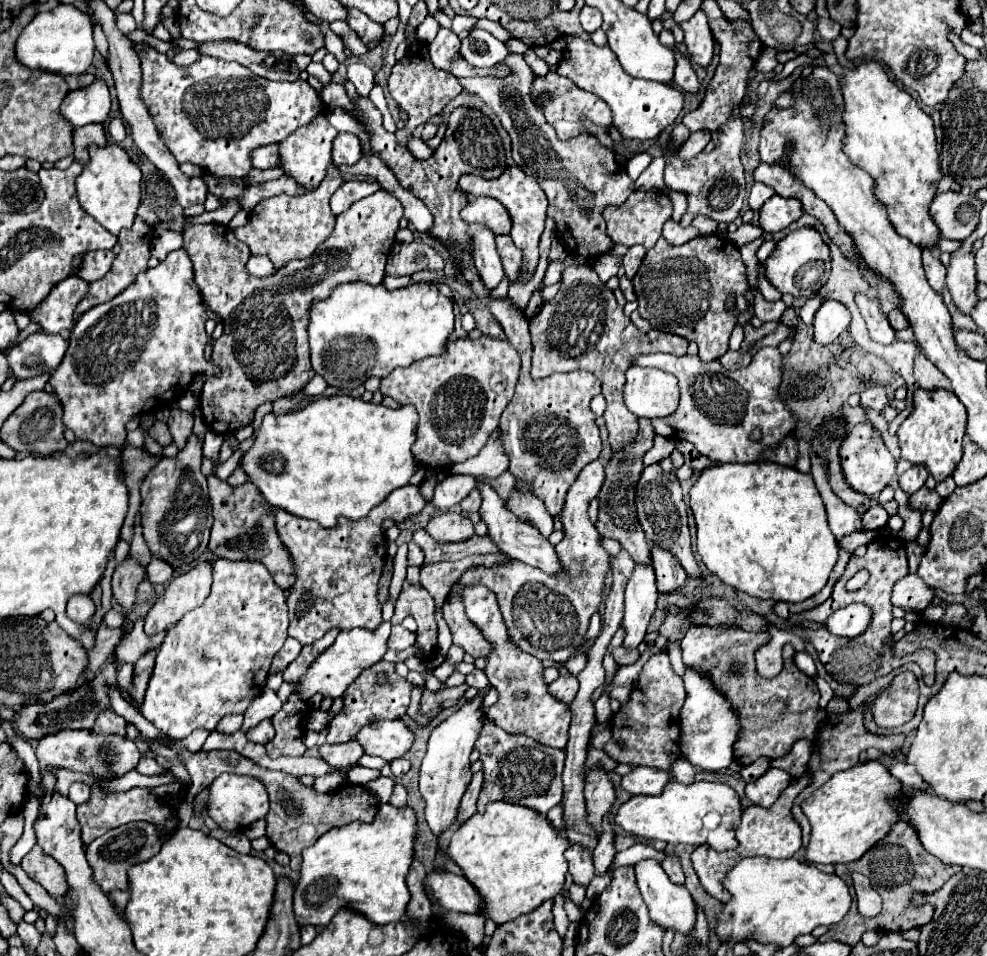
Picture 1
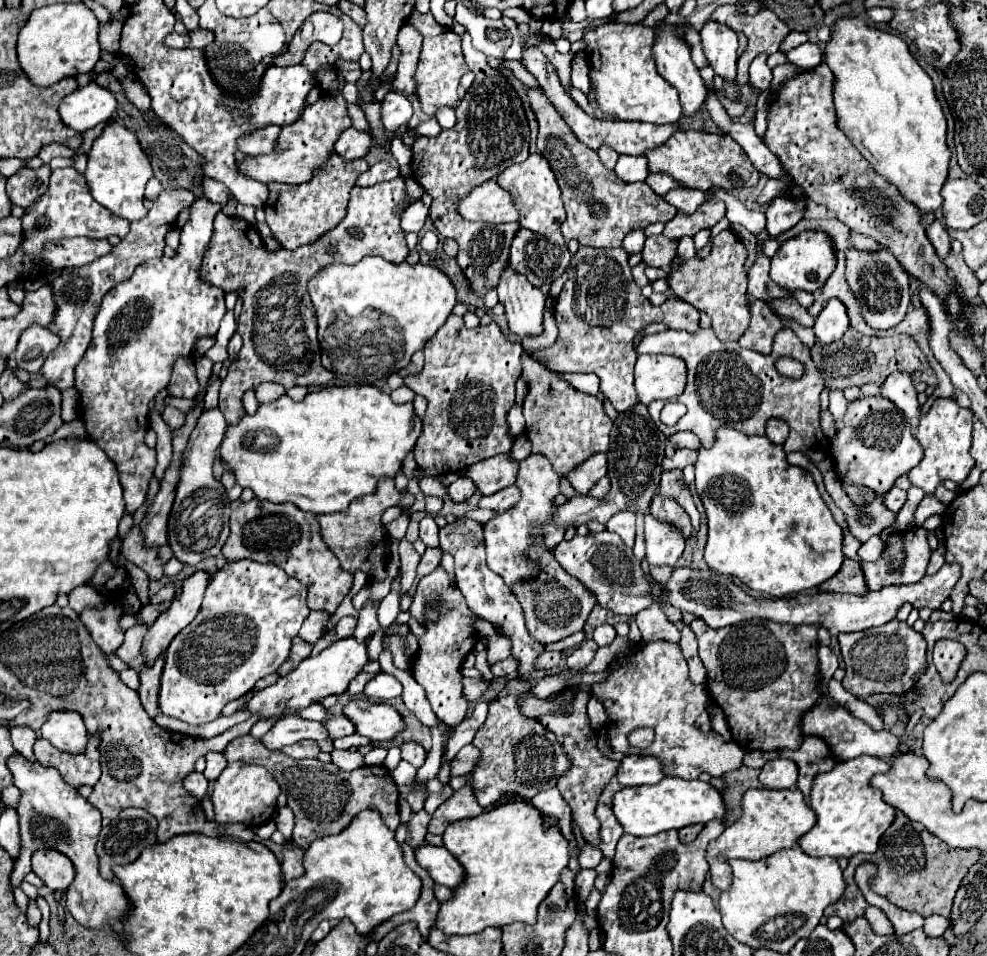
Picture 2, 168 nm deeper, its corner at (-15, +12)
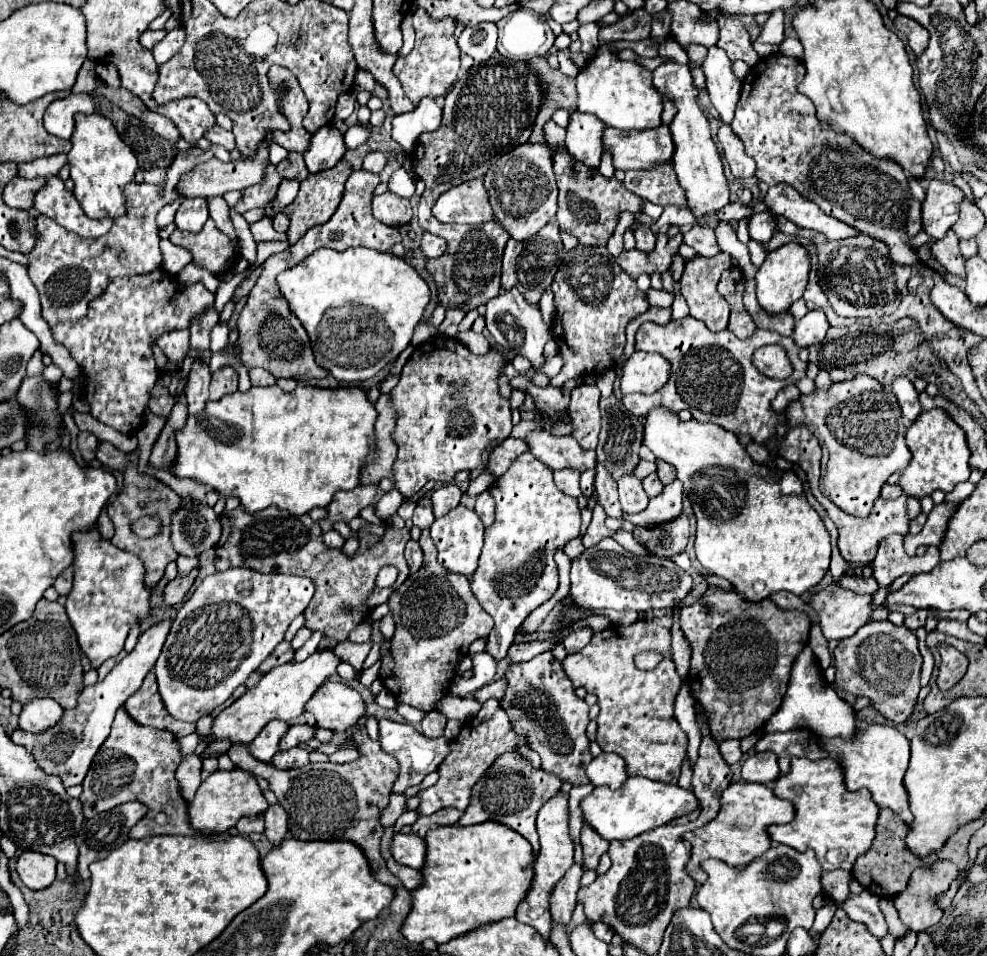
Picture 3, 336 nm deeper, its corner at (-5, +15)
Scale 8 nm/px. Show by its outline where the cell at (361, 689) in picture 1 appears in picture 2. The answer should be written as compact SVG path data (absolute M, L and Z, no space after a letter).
M329 718L325 722L325 728L327 728L327 740L329 742L333 742L337 738L343 738L343 736L349 736L349 734L355 732L351 720L347 720L347 718Z

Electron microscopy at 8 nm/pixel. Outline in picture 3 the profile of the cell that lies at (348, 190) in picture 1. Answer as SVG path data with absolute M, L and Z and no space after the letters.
M375 151L375 153L369 153L365 159L363 159L363 171L369 171L369 173L381 173L381 169L385 167L387 163L387 155Z

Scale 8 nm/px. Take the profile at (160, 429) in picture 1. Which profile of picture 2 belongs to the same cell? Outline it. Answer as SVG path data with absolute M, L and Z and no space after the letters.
M167 406L167 408L163 410L163 420L165 420L165 424L167 424L171 430L175 430L175 428L179 428L179 426L185 422L185 414L183 414L181 410L173 408L173 406Z

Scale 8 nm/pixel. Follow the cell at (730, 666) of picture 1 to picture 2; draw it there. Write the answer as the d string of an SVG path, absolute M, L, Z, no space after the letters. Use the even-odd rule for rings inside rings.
M695 618L689 628L699 642L699 658L707 668L707 694L723 710L733 742L743 750L799 748L803 740L801 718L819 698L819 624L793 626L755 618L713 630ZM793 672L801 672L799 684L793 682ZM767 674L779 676L767 682Z

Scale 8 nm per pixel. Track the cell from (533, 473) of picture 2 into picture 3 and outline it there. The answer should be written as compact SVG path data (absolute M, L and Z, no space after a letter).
M531 453L517 457L509 471L501 475L489 491L497 503L495 521L485 529L485 545L471 589L481 607L495 619L487 653L503 659L523 619L555 593L559 577L553 551L563 547L569 539L579 537L581 511L575 497L555 487L553 471L541 465Z

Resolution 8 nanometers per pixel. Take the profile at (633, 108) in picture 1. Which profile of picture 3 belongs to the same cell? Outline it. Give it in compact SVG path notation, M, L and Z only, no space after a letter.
M601 41L595 59L591 59L577 75L577 111L581 113L591 113L597 115L605 125L615 127L615 129L653 129L661 123L661 113L663 113L663 99L659 91L651 83L651 71L639 65L637 61L621 61L619 51L611 49L611 41Z

